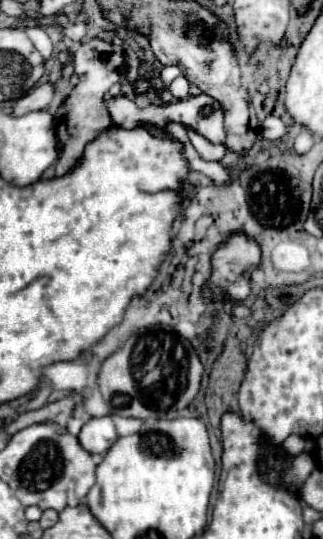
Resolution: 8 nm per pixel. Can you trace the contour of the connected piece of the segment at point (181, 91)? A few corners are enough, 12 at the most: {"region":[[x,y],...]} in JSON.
{"region":[[185,76],[169,84],[177,100],[189,96],[189,82]]}

